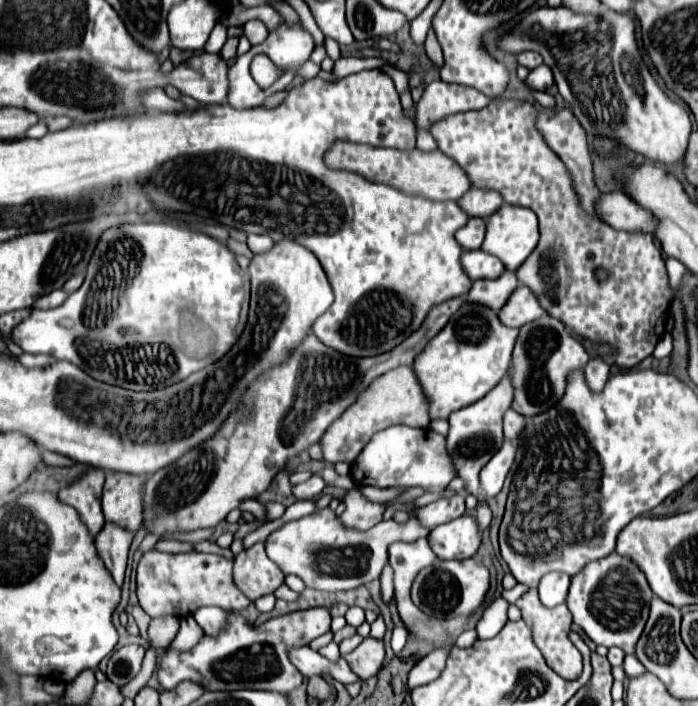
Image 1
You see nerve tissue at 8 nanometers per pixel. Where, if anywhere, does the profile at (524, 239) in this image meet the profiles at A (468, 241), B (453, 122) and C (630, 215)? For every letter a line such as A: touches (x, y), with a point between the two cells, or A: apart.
A: touches (485, 233)
B: touches (538, 228)
C: apart

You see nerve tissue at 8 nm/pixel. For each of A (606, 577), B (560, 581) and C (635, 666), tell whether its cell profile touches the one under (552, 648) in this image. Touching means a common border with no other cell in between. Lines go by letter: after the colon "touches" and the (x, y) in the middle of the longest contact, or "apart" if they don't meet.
A: touches (570, 614)
B: touches (544, 605)
C: apart

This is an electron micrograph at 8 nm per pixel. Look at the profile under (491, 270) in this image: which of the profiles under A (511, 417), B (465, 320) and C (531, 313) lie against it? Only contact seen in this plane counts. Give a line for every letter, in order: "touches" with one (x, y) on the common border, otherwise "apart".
A: apart
B: apart
C: apart

